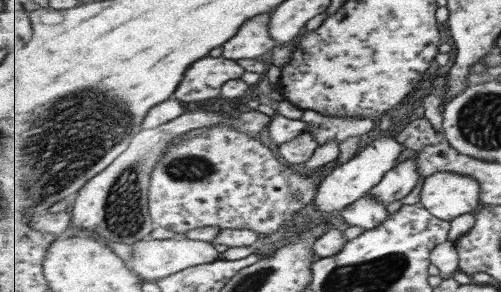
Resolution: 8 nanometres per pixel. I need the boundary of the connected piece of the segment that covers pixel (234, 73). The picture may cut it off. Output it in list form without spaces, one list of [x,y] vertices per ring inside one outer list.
[[[208,57],[194,63],[184,75],[174,97],[181,102],[208,101],[221,95],[224,84],[240,79],[246,69],[234,60]]]

